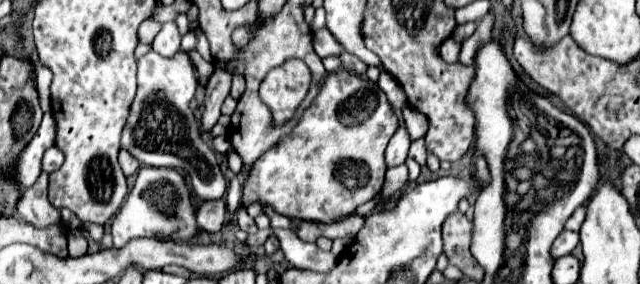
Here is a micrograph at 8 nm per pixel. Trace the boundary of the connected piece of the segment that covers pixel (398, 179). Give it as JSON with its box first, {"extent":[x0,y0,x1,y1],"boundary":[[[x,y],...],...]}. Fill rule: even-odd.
{"extent":[357,165,409,213],"boundary":[[[399,165],[399,167],[387,169],[385,185],[383,185],[381,193],[379,193],[373,201],[369,201],[369,203],[365,203],[363,207],[359,207],[359,209],[357,209],[357,213],[371,213],[373,209],[381,207],[389,197],[393,197],[395,193],[399,193],[407,183],[409,183],[409,171],[407,171],[407,167],[405,167],[405,165]]]}

